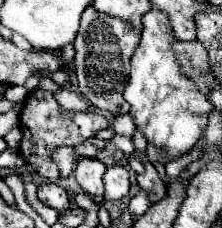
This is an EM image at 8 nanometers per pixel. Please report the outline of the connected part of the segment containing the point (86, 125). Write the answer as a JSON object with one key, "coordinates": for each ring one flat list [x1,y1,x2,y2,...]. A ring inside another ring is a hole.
{"coordinates":[[33,92,29,98,25,100,25,106,23,106,21,116,19,116,19,126,21,126,21,132,23,132,23,138,21,138,21,144,19,144,21,156,25,158,27,164,31,164,35,168,35,172,39,176,57,182,59,180,59,168,57,168,55,162,51,162,49,154,57,146,69,146,69,144,85,142,89,136,97,134,99,130,105,130,107,120,105,120,105,116,99,116,99,114,93,114,93,112,73,112,73,114,63,112,63,116,61,116,61,108,53,100,51,92,43,92,43,94],[29,98,33,100,31,110,29,110]]}

